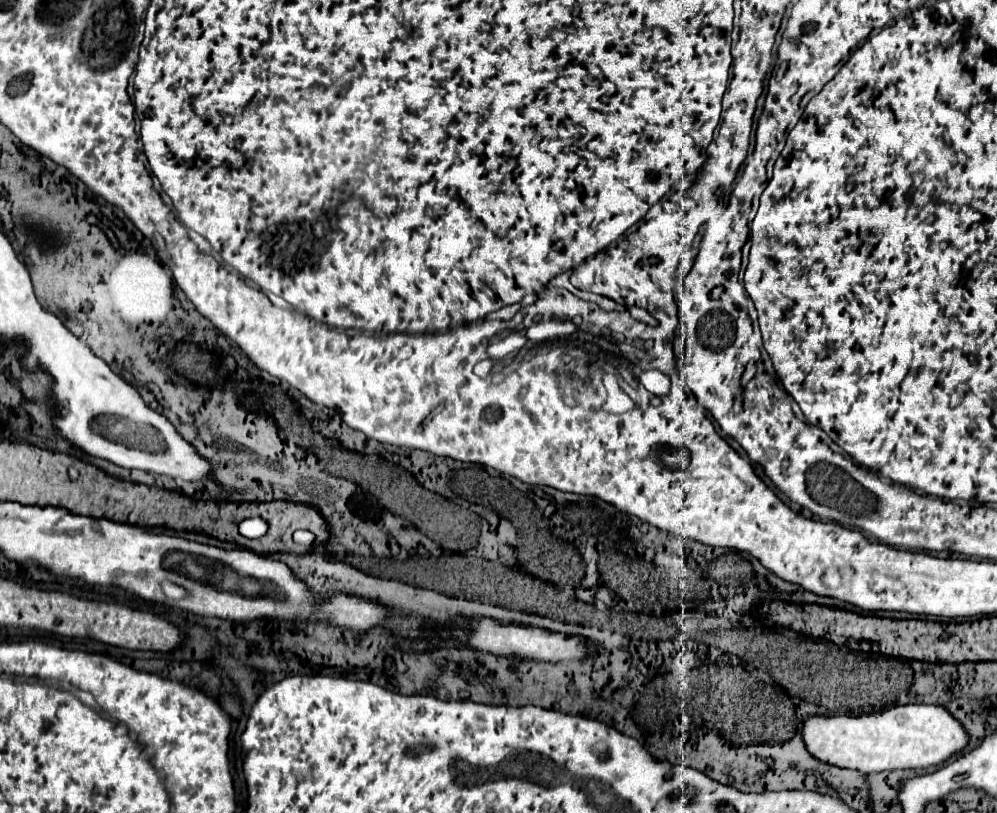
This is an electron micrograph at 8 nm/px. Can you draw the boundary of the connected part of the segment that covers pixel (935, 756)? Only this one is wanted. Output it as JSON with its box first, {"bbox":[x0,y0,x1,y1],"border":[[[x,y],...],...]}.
{"bbox":[802,704,968,774],"border":[[[904,704],[858,716],[810,716],[802,728],[804,746],[816,760],[862,774],[928,768],[944,762],[968,744],[962,724],[942,706]]]}

